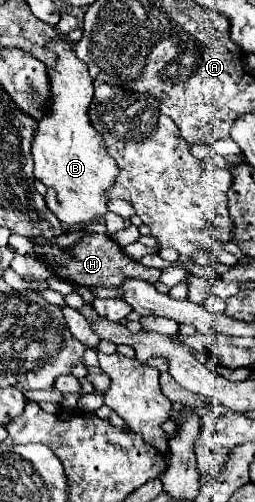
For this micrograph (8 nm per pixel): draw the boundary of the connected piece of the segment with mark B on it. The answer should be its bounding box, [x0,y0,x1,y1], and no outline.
[31,40,119,226]

